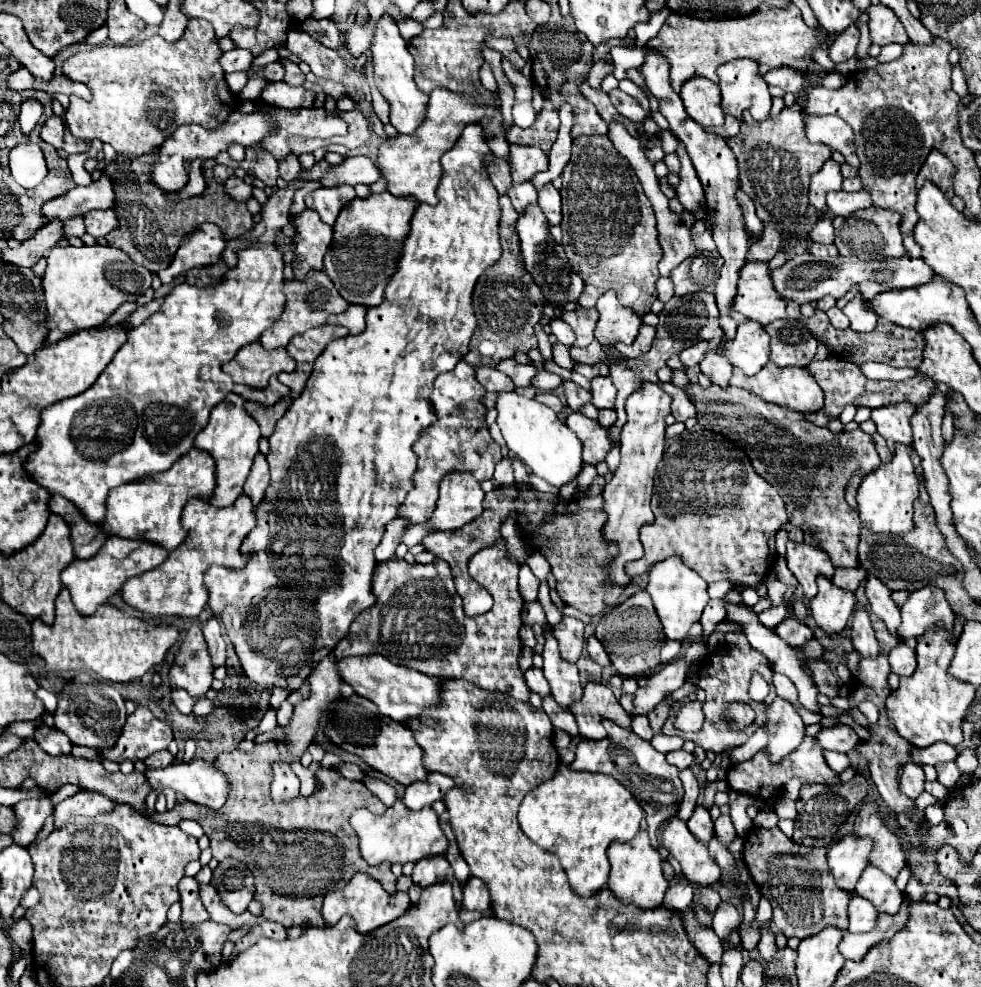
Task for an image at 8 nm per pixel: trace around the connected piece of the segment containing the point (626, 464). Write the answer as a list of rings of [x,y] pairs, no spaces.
[[[642,380],[640,388],[632,392],[626,400],[628,422],[622,428],[620,438],[620,466],[616,468],[612,480],[604,488],[604,512],[608,514],[608,522],[604,526],[606,540],[616,540],[620,546],[618,556],[610,564],[610,582],[612,584],[630,584],[630,578],[624,572],[624,564],[642,558],[642,544],[638,540],[638,530],[642,524],[652,522],[654,514],[650,510],[650,496],[654,488],[656,466],[664,456],[664,428],[666,416],[670,414],[672,398],[658,386],[648,380]]]

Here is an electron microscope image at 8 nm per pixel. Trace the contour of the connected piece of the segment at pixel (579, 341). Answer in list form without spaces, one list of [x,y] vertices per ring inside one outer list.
[[[562,308],[562,320],[576,332],[576,346],[588,346],[594,340],[598,316],[600,314],[594,308],[576,308],[574,312]]]

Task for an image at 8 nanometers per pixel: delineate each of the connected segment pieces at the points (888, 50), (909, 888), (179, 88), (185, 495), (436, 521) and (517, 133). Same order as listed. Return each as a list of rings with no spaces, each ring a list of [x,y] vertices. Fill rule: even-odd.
[[[890,44],[890,46],[884,46],[880,56],[878,56],[878,62],[890,62],[890,60],[896,60],[902,56],[902,50],[904,46],[902,44]]]
[[[912,875],[910,877],[904,890],[904,894],[906,894],[913,902],[922,901],[924,893],[920,892],[920,881],[916,876]]]
[[[188,18],[184,34],[176,42],[166,42],[160,36],[152,36],[134,46],[98,46],[88,52],[78,52],[64,62],[62,72],[72,80],[88,84],[92,92],[92,102],[84,102],[78,96],[70,96],[70,106],[64,116],[66,128],[74,138],[98,138],[100,142],[108,142],[116,152],[132,158],[162,146],[168,134],[180,124],[218,128],[236,104],[236,98],[224,80],[224,70],[218,64],[220,54],[222,50],[214,42],[212,26],[206,20],[196,18]]]
[[[190,448],[184,458],[176,460],[168,472],[140,478],[136,482],[122,484],[110,490],[106,500],[106,516],[100,526],[114,536],[120,538],[142,538],[156,542],[168,550],[178,548],[184,538],[186,530],[182,528],[182,510],[190,498],[210,498],[216,486],[216,464],[212,456],[204,450]]]
[[[448,474],[444,476],[444,480],[440,482],[440,498],[436,502],[436,508],[432,512],[432,516],[424,522],[424,524],[414,524],[404,532],[402,542],[410,548],[414,544],[418,544],[420,540],[424,540],[424,532],[446,532],[446,530],[456,530],[462,528],[464,524],[472,522],[474,518],[478,518],[482,514],[482,500],[484,500],[484,492],[480,488],[480,484],[476,480],[472,480],[474,476],[470,474]]]
[[[544,100],[544,108],[536,114],[536,122],[530,128],[518,128],[514,124],[512,130],[506,132],[506,140],[508,142],[530,142],[530,144],[536,144],[538,148],[542,148],[544,152],[548,152],[548,150],[552,150],[556,134],[558,134],[558,112],[550,100]]]

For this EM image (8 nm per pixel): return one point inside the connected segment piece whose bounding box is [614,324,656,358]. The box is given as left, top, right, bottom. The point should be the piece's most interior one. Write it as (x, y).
(643, 341)

